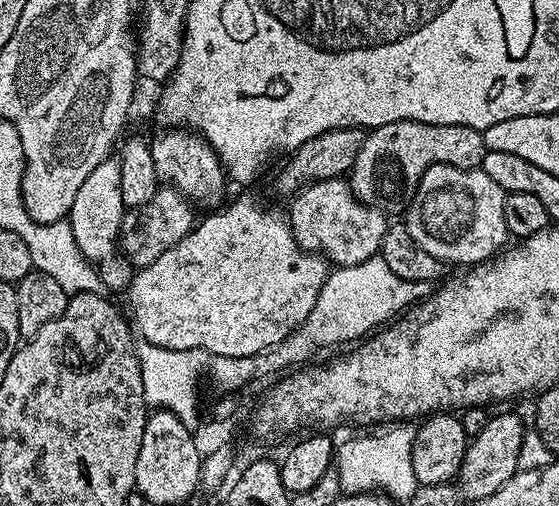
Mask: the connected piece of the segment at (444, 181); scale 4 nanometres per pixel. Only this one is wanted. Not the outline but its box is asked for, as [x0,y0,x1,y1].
[404,165,509,267]

